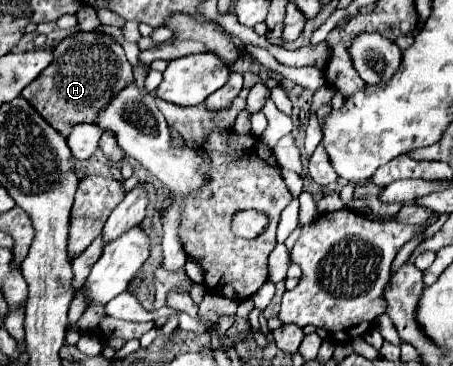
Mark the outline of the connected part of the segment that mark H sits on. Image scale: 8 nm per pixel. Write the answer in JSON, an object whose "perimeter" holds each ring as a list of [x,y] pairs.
{"perimeter":[[[74,32],[58,42],[52,64],[22,90],[22,96],[30,100],[50,126],[68,136],[76,124],[96,122],[100,110],[130,84],[134,84],[132,64],[126,60],[120,42],[100,32]]]}

